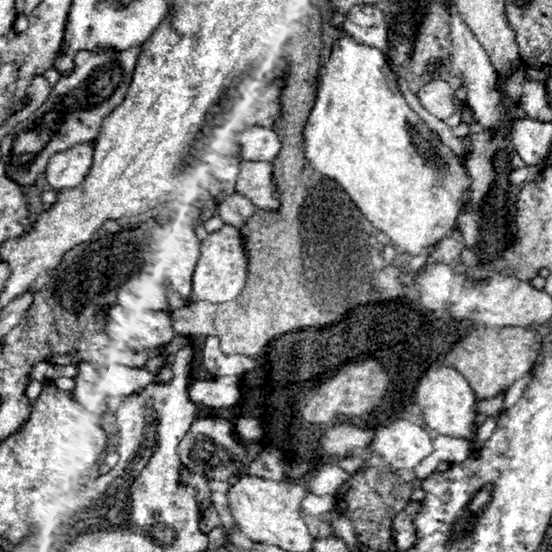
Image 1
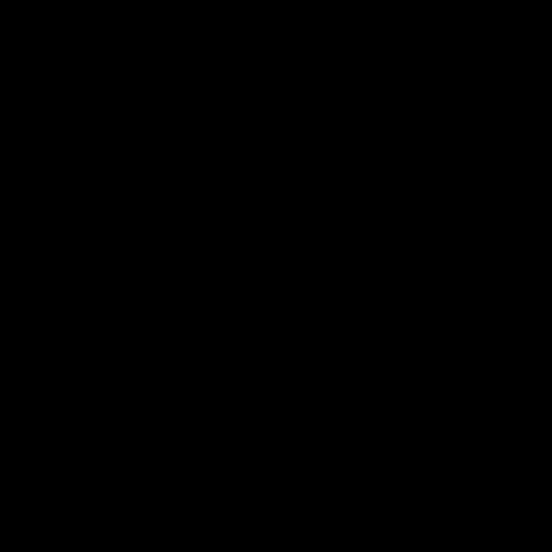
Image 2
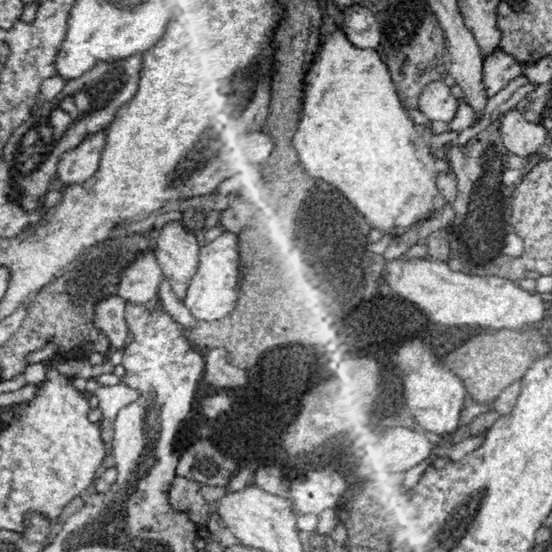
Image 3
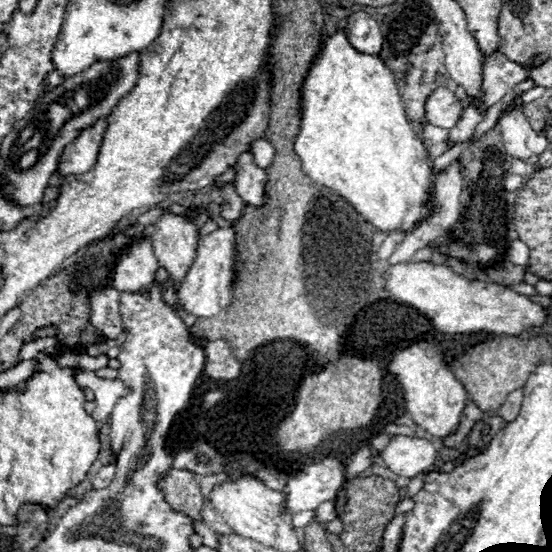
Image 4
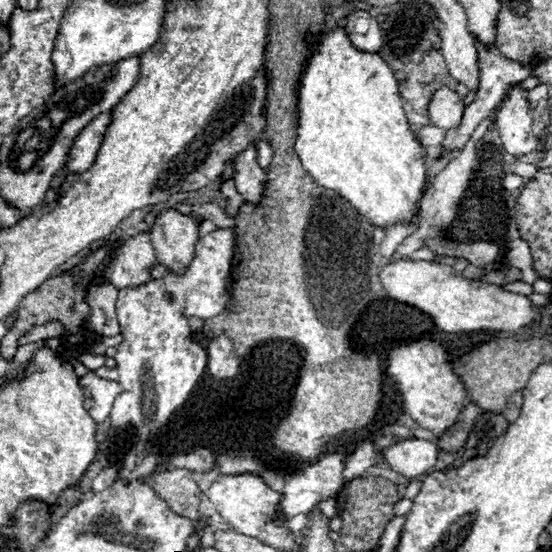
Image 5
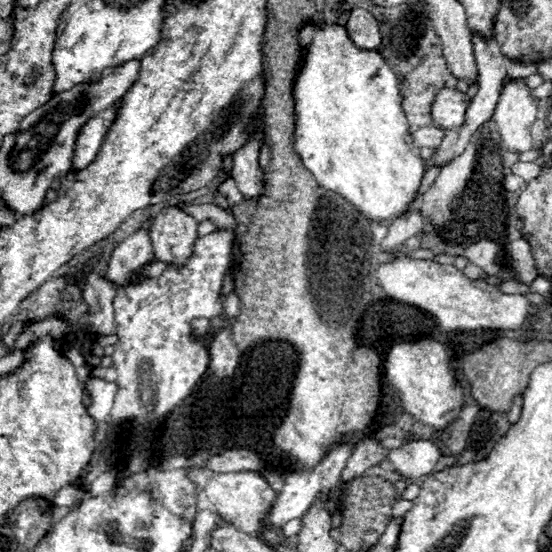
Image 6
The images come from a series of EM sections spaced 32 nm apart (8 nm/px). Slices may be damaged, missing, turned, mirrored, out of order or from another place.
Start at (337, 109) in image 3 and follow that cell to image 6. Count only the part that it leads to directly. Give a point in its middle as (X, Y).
(351, 132)

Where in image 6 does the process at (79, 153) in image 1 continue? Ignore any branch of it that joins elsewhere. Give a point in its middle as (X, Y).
(90, 141)

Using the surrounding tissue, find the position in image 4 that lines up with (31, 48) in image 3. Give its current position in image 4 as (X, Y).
(29, 42)

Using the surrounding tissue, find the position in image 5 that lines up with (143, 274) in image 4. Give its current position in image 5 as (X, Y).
(143, 274)

